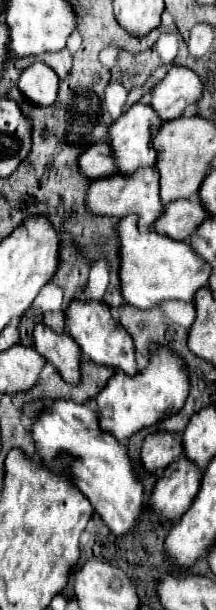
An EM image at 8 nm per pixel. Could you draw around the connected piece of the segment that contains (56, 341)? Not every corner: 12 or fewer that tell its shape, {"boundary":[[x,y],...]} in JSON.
{"boundary":[[44,322],[34,326],[34,348],[66,382],[80,380],[80,346]]}

